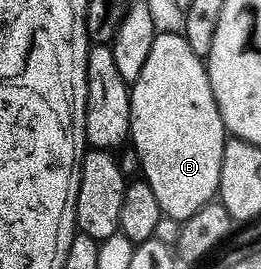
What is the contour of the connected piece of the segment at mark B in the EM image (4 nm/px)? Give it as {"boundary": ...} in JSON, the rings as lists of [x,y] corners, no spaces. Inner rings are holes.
{"boundary":[[[162,30],[151,41],[147,62],[129,92],[131,101],[131,145],[138,153],[143,180],[151,187],[159,203],[162,216],[184,221],[193,216],[204,203],[214,202],[219,185],[219,169],[223,161],[223,149],[227,132],[215,101],[215,93],[209,84],[207,63],[202,56],[187,45],[184,34]]]}

